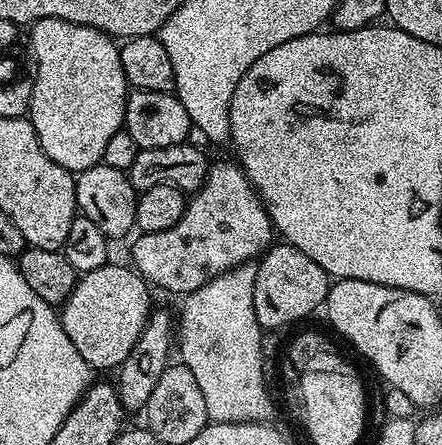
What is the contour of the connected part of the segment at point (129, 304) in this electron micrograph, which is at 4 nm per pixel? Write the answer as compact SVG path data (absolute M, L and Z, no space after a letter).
M110 261L104 267L84 272L78 278L72 293L59 307L59 318L71 345L79 349L79 357L94 369L120 368L121 362L135 349L139 333L149 320L150 284L146 283L132 266L120 267Z

